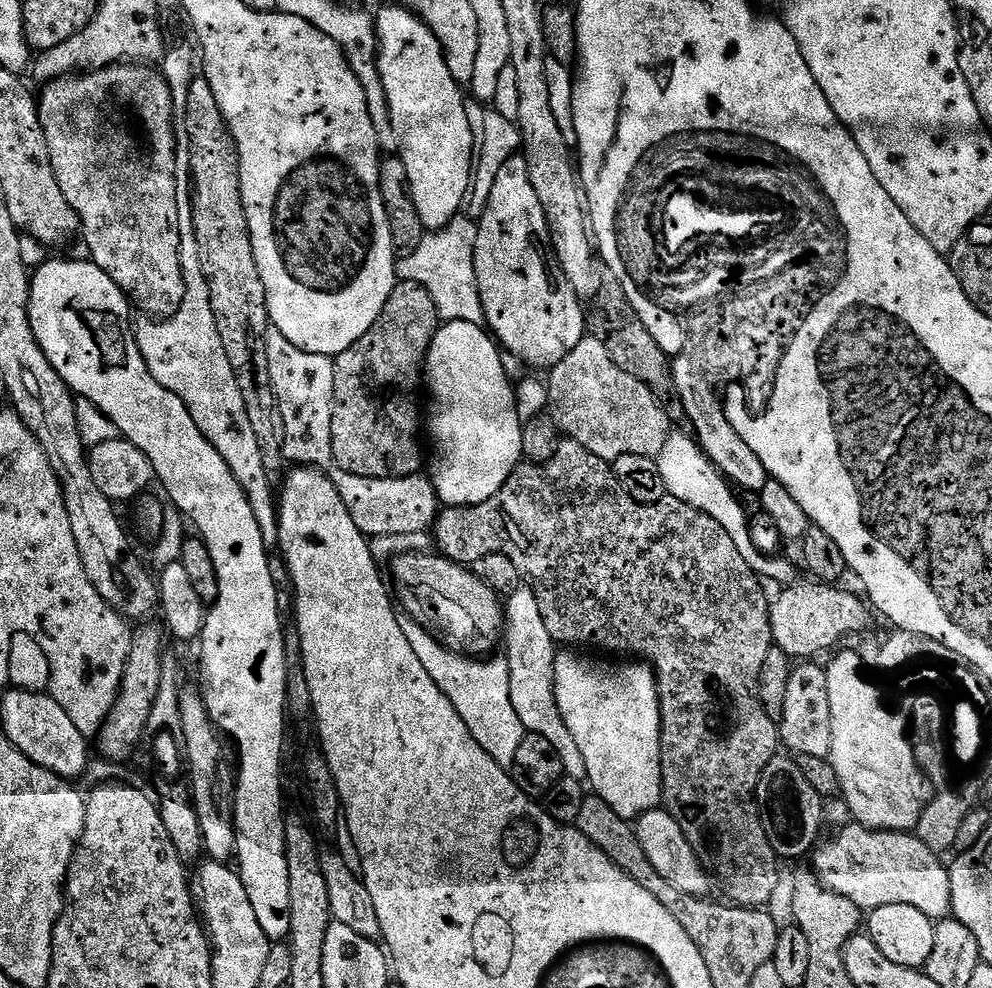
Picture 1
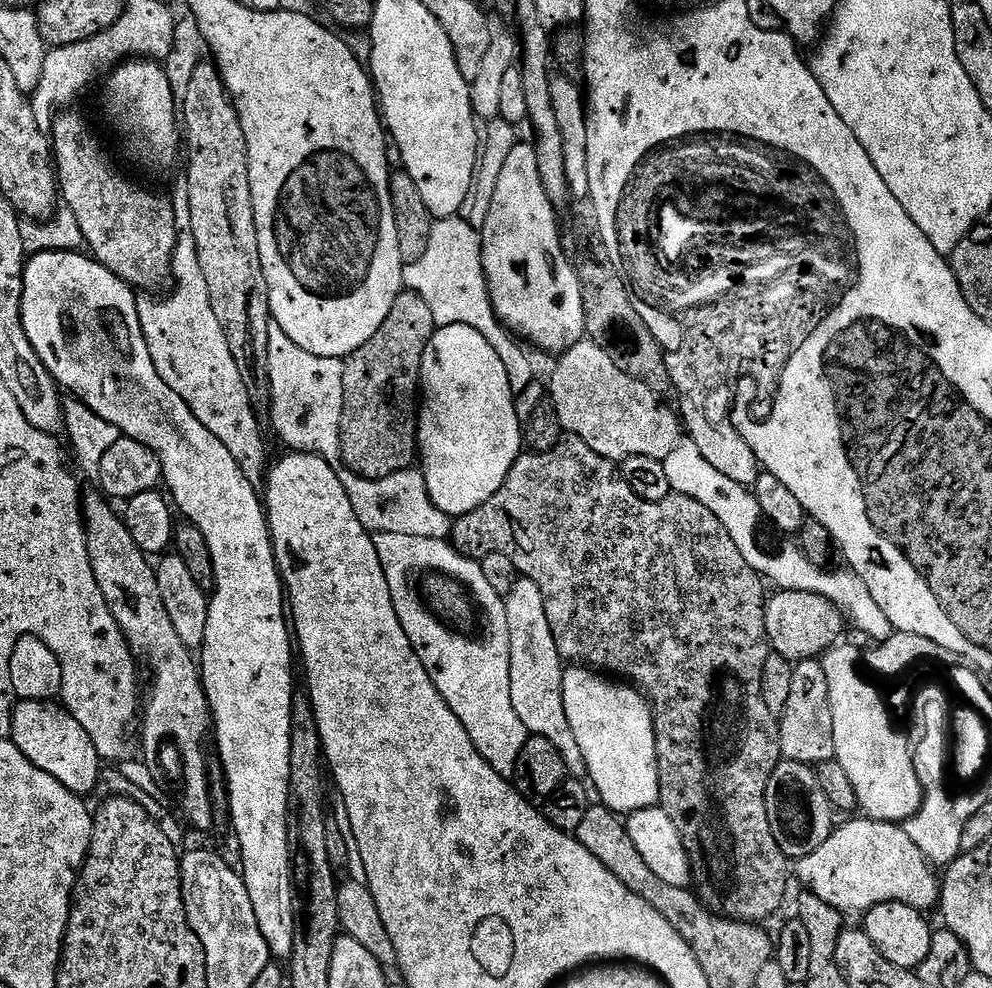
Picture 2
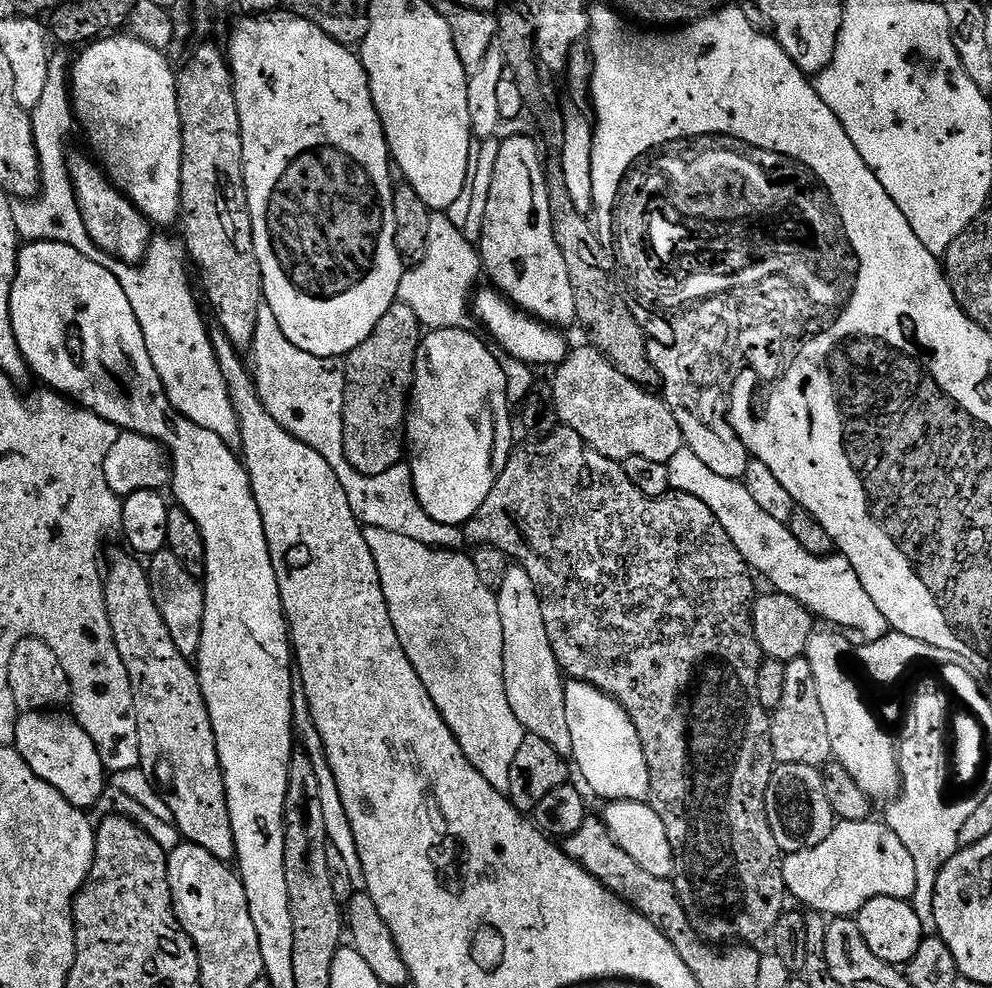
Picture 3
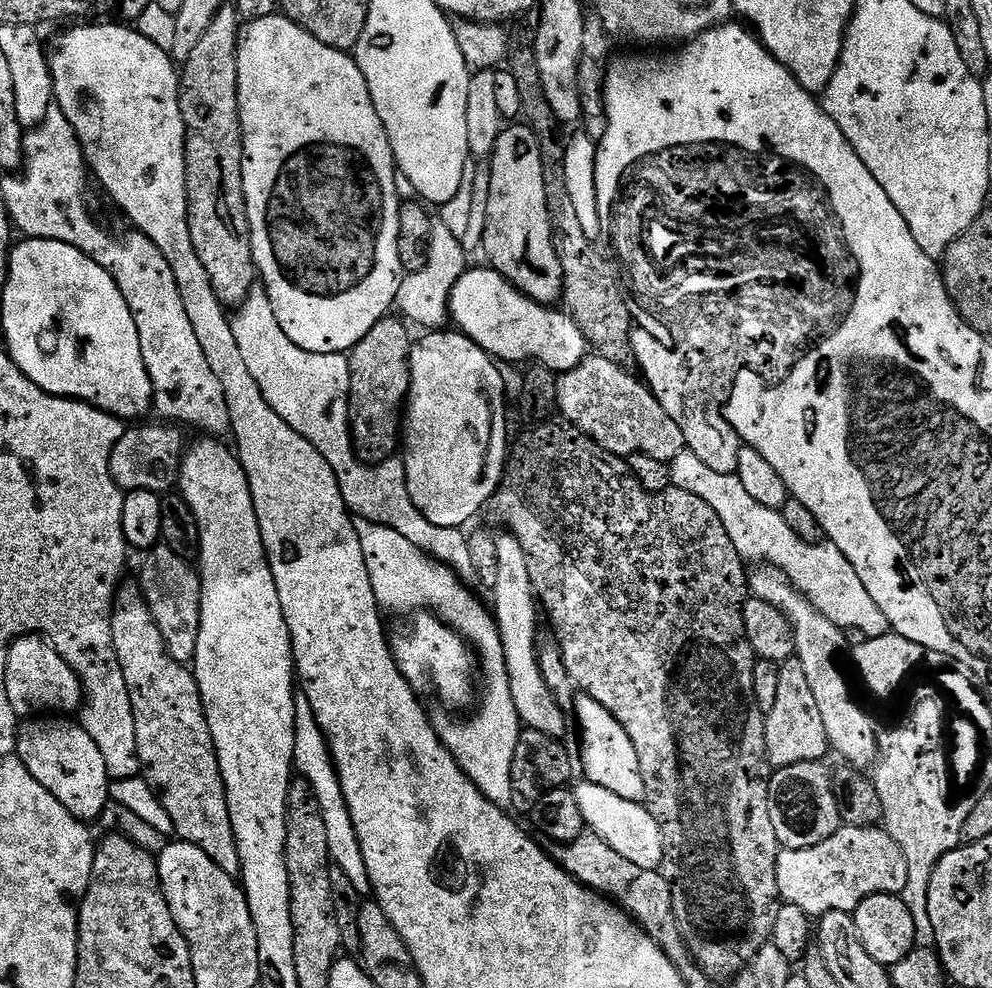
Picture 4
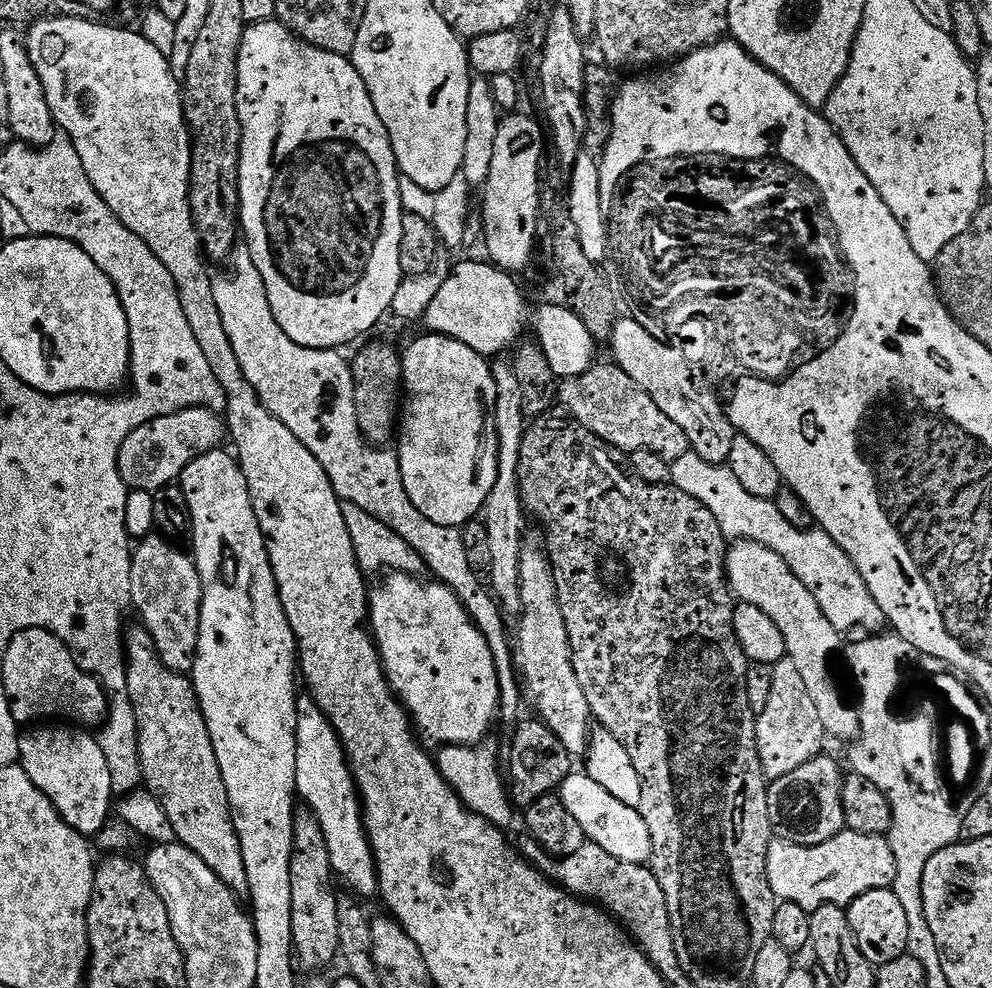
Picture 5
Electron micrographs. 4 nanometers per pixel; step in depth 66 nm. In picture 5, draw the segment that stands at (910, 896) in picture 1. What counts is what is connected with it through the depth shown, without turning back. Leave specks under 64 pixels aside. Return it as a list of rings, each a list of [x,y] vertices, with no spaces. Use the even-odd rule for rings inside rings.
[[[845,830],[813,848],[776,838],[768,851],[768,877],[777,901],[794,902],[811,914],[824,904],[847,906],[870,890],[891,888],[896,862],[894,850],[882,836]]]

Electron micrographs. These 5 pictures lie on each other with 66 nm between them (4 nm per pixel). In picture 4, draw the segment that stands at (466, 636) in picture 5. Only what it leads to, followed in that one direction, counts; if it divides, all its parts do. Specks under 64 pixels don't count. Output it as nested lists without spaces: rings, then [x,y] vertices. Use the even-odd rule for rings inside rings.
[[[427,610],[417,611],[411,620],[409,628],[400,624],[396,633],[393,631],[390,636],[392,656],[402,674],[413,682],[432,675],[432,684],[442,703],[452,704],[456,708],[468,703],[472,696],[472,675],[478,672],[478,660],[468,641]]]

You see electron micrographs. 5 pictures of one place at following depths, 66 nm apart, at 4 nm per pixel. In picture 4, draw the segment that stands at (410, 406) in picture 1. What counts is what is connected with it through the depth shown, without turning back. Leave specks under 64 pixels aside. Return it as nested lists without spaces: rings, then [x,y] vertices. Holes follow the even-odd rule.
[[[389,314],[372,327],[370,334],[352,347],[348,356],[350,366],[350,403],[348,419],[352,429],[352,447],[365,464],[380,464],[397,455],[402,444],[402,409],[408,398],[410,386],[410,358],[412,357],[413,337],[408,337],[409,325],[403,319]]]

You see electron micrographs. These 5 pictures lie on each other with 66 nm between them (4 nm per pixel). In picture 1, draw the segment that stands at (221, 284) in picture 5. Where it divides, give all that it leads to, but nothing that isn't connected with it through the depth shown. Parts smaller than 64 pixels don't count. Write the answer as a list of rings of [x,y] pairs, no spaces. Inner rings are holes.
[[[269,327],[266,334],[266,358],[270,358],[270,382],[274,386],[274,394],[282,414],[282,422],[286,422],[285,461],[292,466],[315,468],[330,477],[338,494],[342,494],[342,502],[346,502],[346,510],[350,510],[350,518],[354,518],[354,526],[358,526],[358,530],[362,530],[364,536],[375,538],[390,534],[428,532],[436,523],[438,501],[432,481],[427,475],[417,474],[406,478],[390,478],[389,480],[369,482],[363,480],[358,474],[350,474],[336,465],[336,459],[332,453],[335,359],[331,356],[310,354],[306,350],[298,350],[298,346],[294,346],[294,342],[287,340],[274,327]]]

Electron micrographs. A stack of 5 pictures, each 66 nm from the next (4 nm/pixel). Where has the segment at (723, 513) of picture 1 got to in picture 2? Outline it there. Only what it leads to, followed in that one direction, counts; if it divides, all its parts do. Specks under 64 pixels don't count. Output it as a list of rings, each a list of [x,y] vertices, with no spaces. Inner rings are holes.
[[[691,438],[681,439],[680,444],[674,446],[674,450],[670,450],[663,461],[673,493],[694,498],[694,502],[702,502],[702,506],[706,506],[706,510],[710,510],[710,514],[714,514],[714,518],[718,518],[718,522],[726,526],[726,534],[734,538],[734,546],[742,550],[742,558],[746,558],[748,565],[769,585],[776,584],[772,586],[786,592],[805,592],[826,598],[844,615],[851,627],[867,634],[869,641],[879,642],[892,636],[894,629],[890,618],[882,614],[882,606],[874,602],[870,590],[866,590],[866,582],[862,582],[862,578],[858,578],[855,572],[836,572],[837,570],[814,566],[814,562],[807,560],[795,547],[788,548],[777,556],[772,552],[763,552],[756,545],[756,527],[762,524],[762,517],[755,495],[745,485],[730,482],[726,474],[718,474],[718,470],[714,470],[714,466],[710,466],[710,462],[702,458]]]

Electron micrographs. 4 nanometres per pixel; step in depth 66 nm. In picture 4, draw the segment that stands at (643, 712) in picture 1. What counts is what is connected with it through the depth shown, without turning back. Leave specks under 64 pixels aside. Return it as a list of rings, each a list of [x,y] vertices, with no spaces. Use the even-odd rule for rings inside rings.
[[[580,694],[575,697],[576,720],[584,731],[585,748],[580,752],[580,760],[584,763],[587,783],[597,784],[610,794],[618,794],[618,798],[626,798],[635,804],[641,803],[646,794],[646,786],[642,782],[642,774],[638,766],[638,754],[634,754],[634,742],[630,742],[630,734],[622,730],[622,726],[594,698]]]

